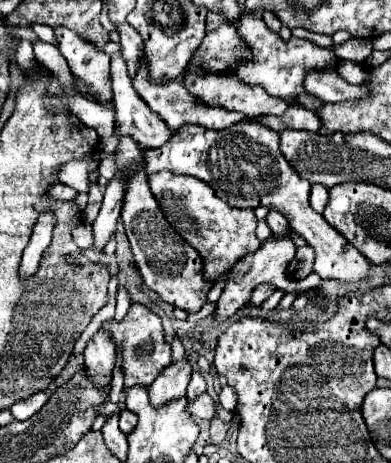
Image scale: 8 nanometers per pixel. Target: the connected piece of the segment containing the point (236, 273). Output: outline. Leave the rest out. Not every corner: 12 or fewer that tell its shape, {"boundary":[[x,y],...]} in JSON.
{"boundary":[[291,236],[267,238],[239,260],[215,308],[221,324],[247,306],[257,284],[293,292],[285,270]]}

